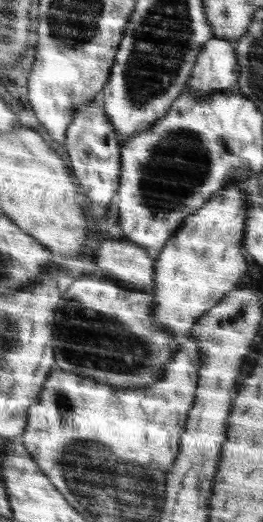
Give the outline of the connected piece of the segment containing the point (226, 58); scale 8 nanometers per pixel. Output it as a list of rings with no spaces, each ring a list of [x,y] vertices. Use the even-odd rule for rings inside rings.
[[[213,38],[202,47],[185,91],[191,95],[209,95],[217,89],[234,87],[240,77],[234,41]]]

